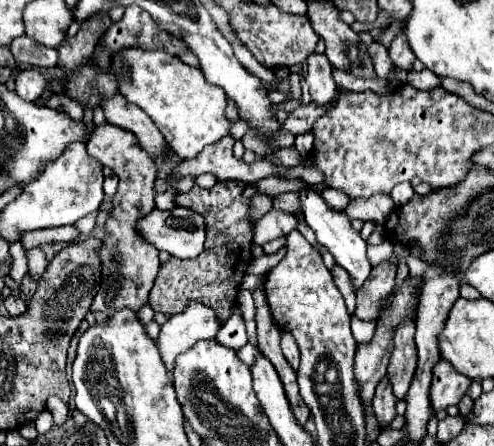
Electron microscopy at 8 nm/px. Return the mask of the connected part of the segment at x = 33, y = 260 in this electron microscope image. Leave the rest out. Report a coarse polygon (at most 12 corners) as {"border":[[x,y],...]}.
{"border":[[42,248],[26,250],[28,278],[40,282],[50,266]]}

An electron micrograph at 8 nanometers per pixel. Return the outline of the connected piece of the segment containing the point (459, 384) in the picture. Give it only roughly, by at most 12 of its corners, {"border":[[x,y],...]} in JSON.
{"border":[[448,360],[434,366],[434,412],[458,404],[470,378]]}

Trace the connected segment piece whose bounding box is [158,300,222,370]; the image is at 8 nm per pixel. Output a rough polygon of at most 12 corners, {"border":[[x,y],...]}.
{"border":[[190,300],[160,330],[166,368],[196,340],[214,338],[222,324],[210,306]]}

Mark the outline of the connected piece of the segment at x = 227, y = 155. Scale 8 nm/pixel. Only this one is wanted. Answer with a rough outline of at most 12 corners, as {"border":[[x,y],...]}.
{"border":[[232,136],[182,160],[170,178],[211,172],[217,180],[258,182],[268,176],[302,178],[296,168],[234,158]]}

